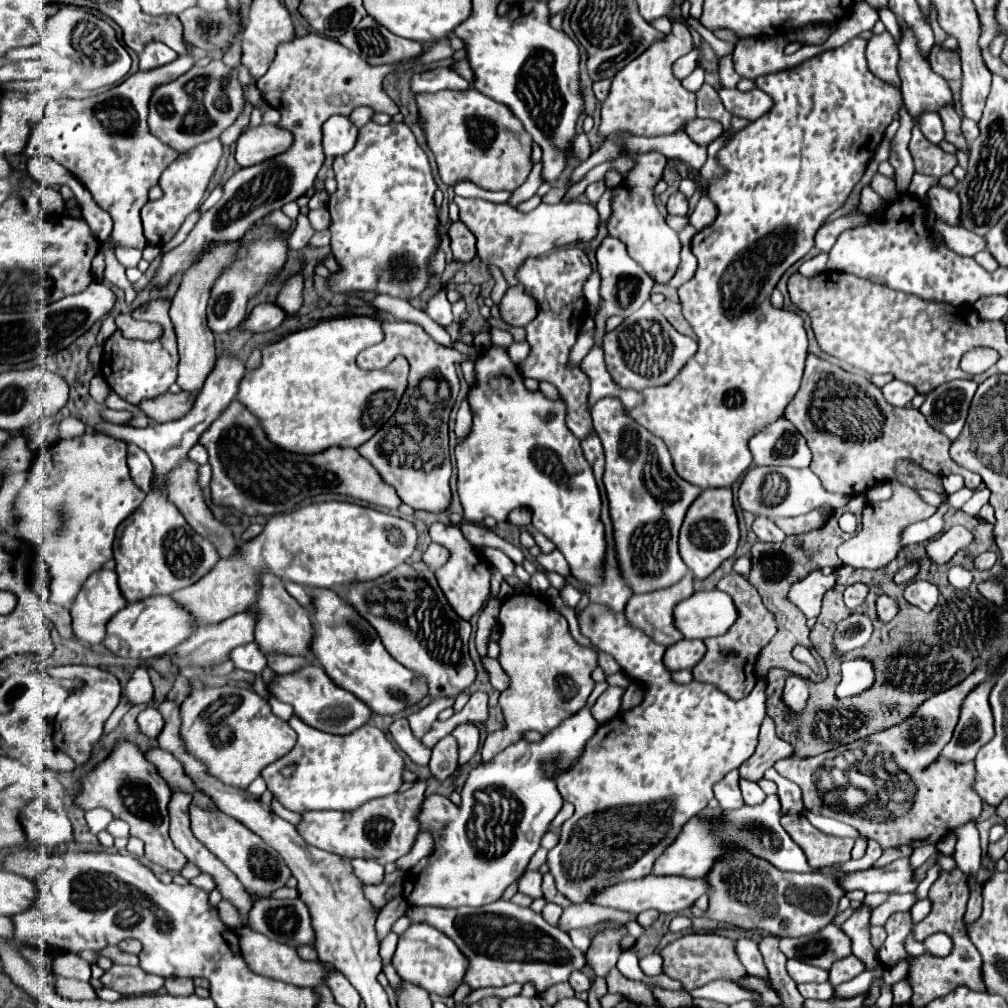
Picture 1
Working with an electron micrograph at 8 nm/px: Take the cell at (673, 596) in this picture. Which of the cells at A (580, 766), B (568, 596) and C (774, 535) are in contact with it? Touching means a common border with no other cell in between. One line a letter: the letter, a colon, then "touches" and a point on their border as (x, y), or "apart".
A: touches (638, 628)
B: apart
C: apart

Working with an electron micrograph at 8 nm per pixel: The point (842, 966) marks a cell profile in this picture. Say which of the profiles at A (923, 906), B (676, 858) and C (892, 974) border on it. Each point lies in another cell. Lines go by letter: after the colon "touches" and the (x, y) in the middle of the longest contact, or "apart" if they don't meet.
A: apart
B: apart
C: apart

